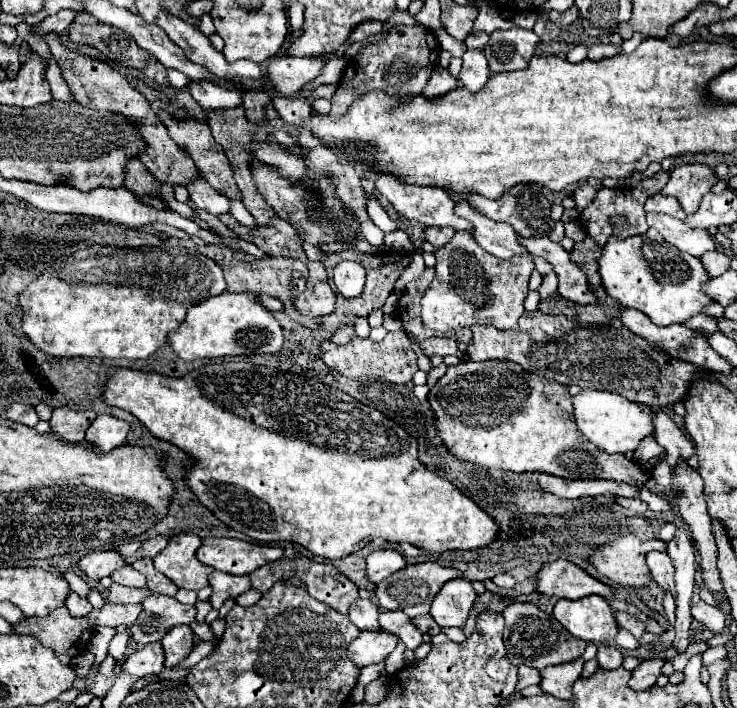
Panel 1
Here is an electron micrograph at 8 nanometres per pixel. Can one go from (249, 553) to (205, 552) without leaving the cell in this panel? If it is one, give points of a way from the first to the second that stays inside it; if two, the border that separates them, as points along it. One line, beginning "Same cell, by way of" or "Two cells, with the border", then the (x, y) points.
Same cell, by way of (214, 554)

